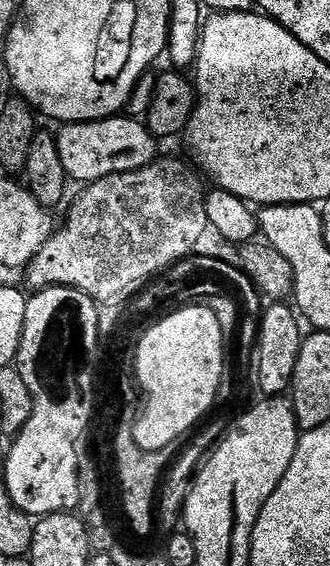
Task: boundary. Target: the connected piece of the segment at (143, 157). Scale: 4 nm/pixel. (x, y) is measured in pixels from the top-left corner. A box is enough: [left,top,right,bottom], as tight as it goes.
[57,116,157,184]

